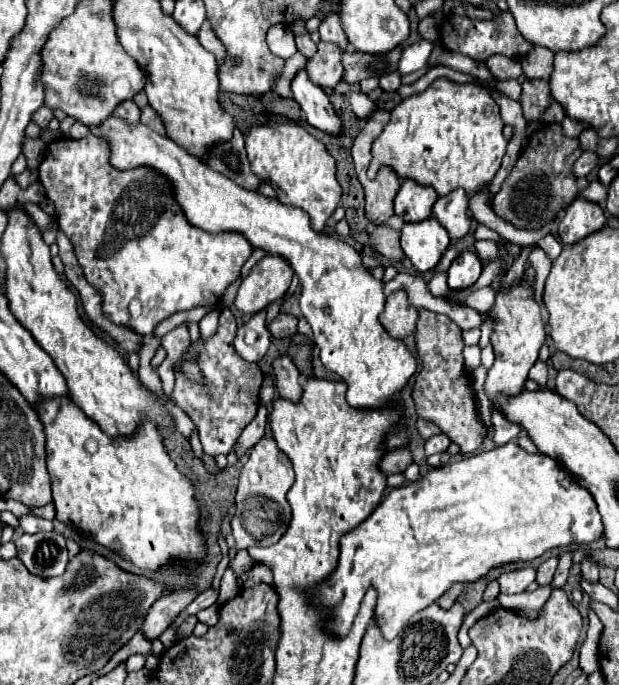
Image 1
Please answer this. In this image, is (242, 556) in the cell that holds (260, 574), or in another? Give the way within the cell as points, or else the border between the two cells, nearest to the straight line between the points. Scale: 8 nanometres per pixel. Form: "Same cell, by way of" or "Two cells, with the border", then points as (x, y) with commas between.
Two cells, with the border (237, 577), (251, 570), (251, 568), (253, 568), (253, 566), (256, 566), (258, 563)

